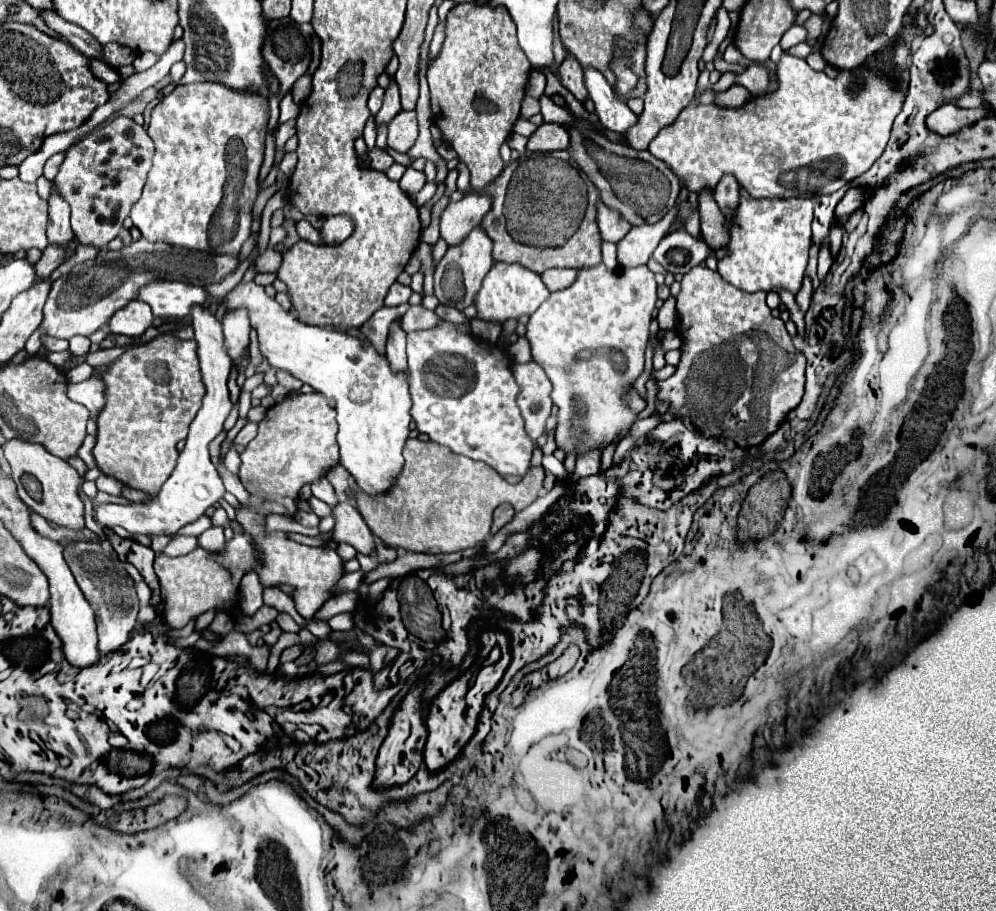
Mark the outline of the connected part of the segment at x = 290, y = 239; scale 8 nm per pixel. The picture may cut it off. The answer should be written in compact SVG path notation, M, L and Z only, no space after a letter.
M285 220L283 222L283 226L286 229L287 235L281 242L277 243L274 247L277 252L281 253L291 248L300 240L294 222Z

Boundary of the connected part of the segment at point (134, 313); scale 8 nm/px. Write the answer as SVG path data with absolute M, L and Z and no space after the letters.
M134 300L126 304L124 308L116 310L116 314L110 318L108 326L112 334L126 334L126 336L140 336L152 322L152 310L146 302Z

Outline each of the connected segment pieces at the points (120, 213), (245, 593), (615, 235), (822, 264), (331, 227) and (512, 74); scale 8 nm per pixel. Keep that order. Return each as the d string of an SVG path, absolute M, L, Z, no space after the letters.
M116 116L112 122L82 138L66 152L54 182L72 208L72 230L80 244L102 248L118 236L124 218L142 194L146 174L152 168L152 156L152 138L144 126L136 124L128 116Z
M248 572L240 582L240 602L238 602L246 616L252 616L264 604L262 594L264 584L260 582L260 576L256 572Z
M602 200L598 202L598 228L600 228L600 234L604 240L608 242L620 242L628 230L632 228L632 224L628 224L622 214L618 214L616 210L610 210Z
M826 240L820 246L820 254L818 254L818 278L820 280L824 280L826 272L830 270L830 264L832 264L832 254L830 254L830 242Z
M330 216L324 220L320 228L320 236L324 244L342 242L350 236L350 232L352 232L352 220L348 216Z
M456 4L450 10L450 18L446 16L444 26L446 38L440 54L430 62L426 70L428 86L430 86L430 106L432 106L432 122L440 128L442 138L456 150L458 158L468 166L472 174L472 188L476 192L484 190L490 182L494 182L506 164L500 158L500 146L512 134L512 126L520 116L520 104L524 98L524 88L530 76L530 62L522 54L514 34L514 22L510 22L510 14L504 6L490 8L476 4Z

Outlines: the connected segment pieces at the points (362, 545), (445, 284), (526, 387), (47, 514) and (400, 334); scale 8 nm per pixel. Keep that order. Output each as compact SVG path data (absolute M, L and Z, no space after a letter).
M340 500L334 506L332 516L336 518L336 526L332 532L334 542L346 542L362 554L374 552L374 534L370 534L362 514L358 514L356 506L352 506L350 500Z
M476 226L462 242L448 248L444 258L438 262L436 274L434 274L434 294L440 300L440 304L454 306L458 310L464 310L466 306L472 304L484 276L490 272L494 264L492 246L494 242L490 242L490 236L486 234L486 230L482 226Z
M534 360L522 366L512 366L510 370L520 386L518 408L522 410L526 432L536 442L544 434L546 420L552 410L552 398L550 398L552 384L546 378L542 366L538 366Z
M20 438L8 440L2 446L4 458L12 466L12 476L14 480L20 480L22 474L32 474L42 482L42 500L34 500L30 494L20 492L20 498L40 516L44 516L48 522L54 522L58 526L68 526L72 530L80 530L84 526L84 504L78 496L80 488L80 474L62 458L48 454L48 450L42 444L36 442L22 442Z
M396 318L390 326L386 356L394 370L406 370L406 332L402 330L402 318Z

